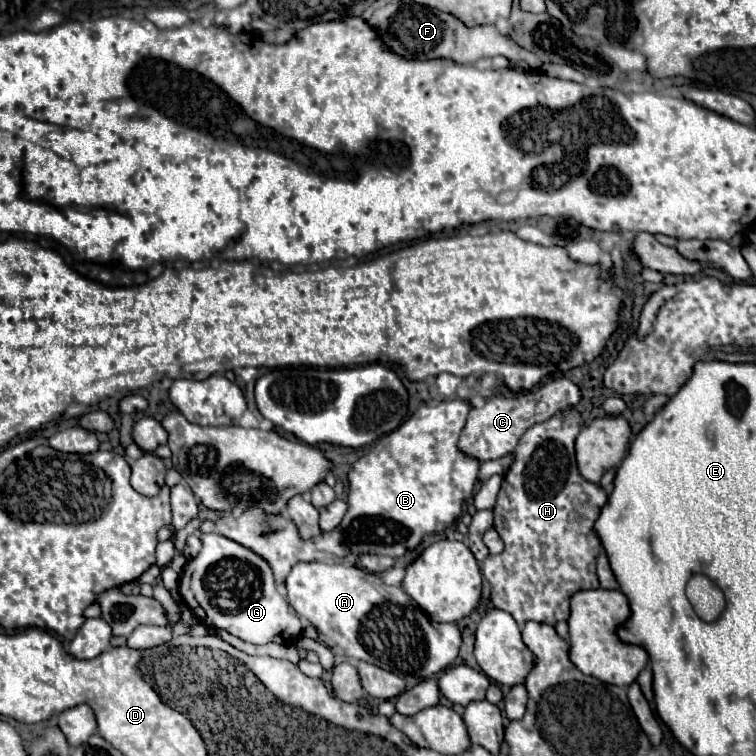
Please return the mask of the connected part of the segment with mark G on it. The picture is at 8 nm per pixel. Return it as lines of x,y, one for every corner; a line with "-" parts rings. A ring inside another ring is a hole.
202,534
200,540
202,550
184,566
178,588
194,616
210,630
222,628
250,644
296,642
302,636
302,622
278,592
268,562
222,534

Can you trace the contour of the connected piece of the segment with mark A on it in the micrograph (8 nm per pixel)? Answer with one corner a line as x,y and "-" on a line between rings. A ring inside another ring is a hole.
298,562
292,566
286,578
288,602
298,616
312,622
324,638
340,646
348,658
364,660
380,666
382,670
394,672
400,678
432,678
458,656
460,648
460,630
456,624
434,624
430,618
412,602
412,598
396,586
384,582
370,582
372,576
360,570
358,566
344,564
326,564
326,562

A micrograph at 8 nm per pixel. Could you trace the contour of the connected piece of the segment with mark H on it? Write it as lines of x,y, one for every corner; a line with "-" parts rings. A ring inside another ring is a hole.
574,408
554,414
550,420
528,428
514,450
514,464
504,474
498,500
492,508
494,528
504,540
504,550
500,554
490,554
482,562
482,574
490,582
490,600
498,610
512,614
512,618
522,628
524,622
534,620
554,626
566,620
570,614
570,598
578,590
598,588
596,576
596,556
602,550
600,538
594,532
594,522
604,508
608,494
588,480
584,480
576,468
574,440
580,432
580,414

